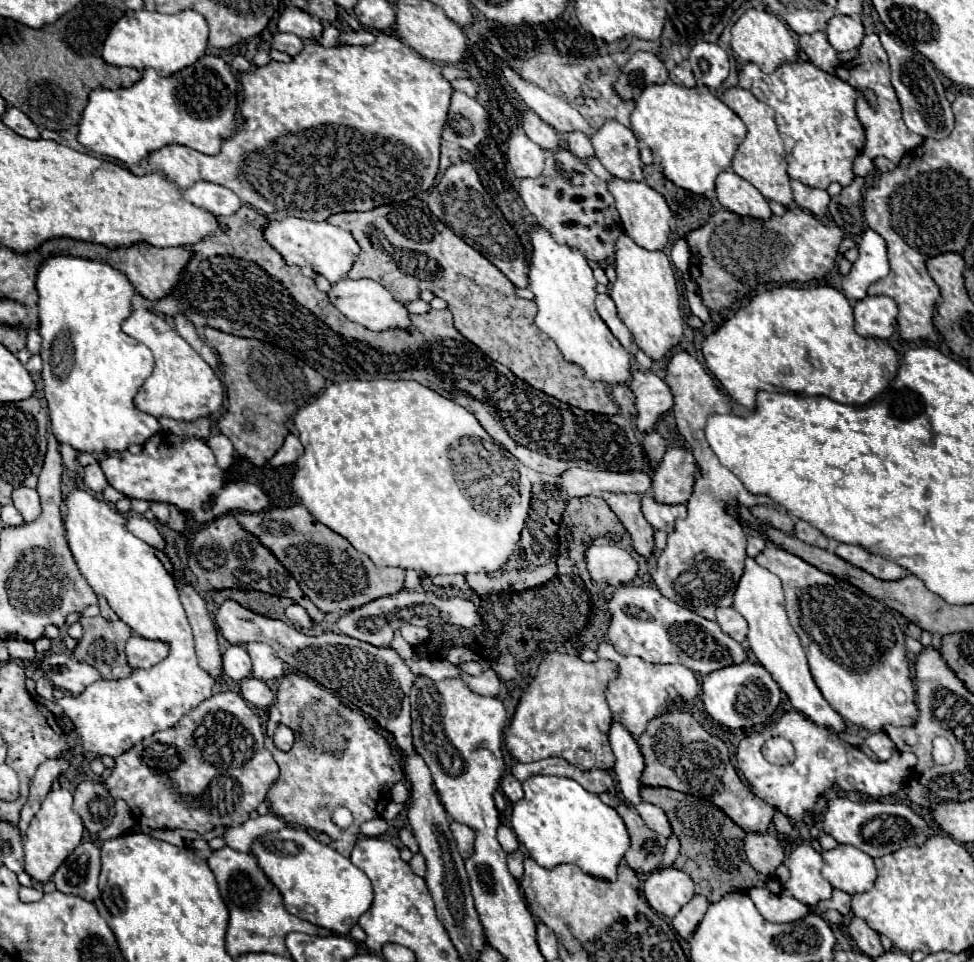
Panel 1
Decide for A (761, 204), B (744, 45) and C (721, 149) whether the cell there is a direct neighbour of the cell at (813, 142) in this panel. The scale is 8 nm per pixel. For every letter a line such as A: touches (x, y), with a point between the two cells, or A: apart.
A: apart
B: touches (765, 71)
C: apart

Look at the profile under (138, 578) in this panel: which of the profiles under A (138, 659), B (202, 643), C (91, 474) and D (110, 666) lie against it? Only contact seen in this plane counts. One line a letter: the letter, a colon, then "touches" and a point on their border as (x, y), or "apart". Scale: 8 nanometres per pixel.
A: touches (152, 639)
B: touches (193, 638)
C: touches (90, 490)
D: touches (118, 678)

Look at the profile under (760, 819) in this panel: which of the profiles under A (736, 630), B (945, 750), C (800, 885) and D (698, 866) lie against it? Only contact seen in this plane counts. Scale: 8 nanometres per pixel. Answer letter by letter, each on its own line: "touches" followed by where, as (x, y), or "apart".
A: apart
B: apart
C: apart
D: touches (701, 798)

